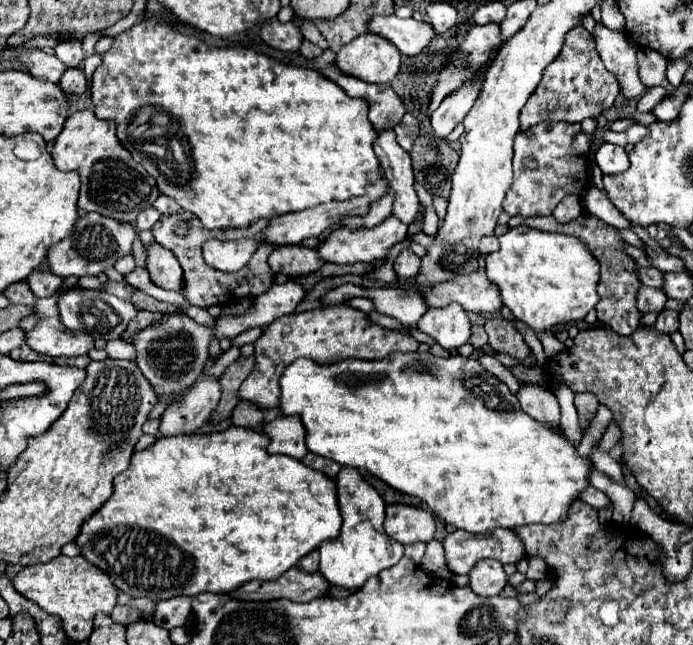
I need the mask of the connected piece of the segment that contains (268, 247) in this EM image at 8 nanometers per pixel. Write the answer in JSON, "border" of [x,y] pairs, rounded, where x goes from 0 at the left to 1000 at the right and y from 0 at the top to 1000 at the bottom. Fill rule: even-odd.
{"border":[[[258,329],[258,332],[250,332],[250,335],[235,335],[221,353],[221,366],[224,366],[224,375],[229,375],[232,381],[238,384],[247,384],[250,394],[255,397],[261,416],[264,416],[264,431],[267,431],[267,462],[281,471],[281,474],[290,474],[290,478],[302,478],[307,471],[333,471],[333,465],[342,465],[342,462],[359,462],[359,459],[374,459],[380,456],[394,437],[397,437],[397,425],[394,419],[388,416],[385,409],[385,400],[388,394],[400,384],[397,378],[388,378],[388,375],[377,375],[371,381],[371,388],[365,391],[359,409],[342,422],[316,422],[316,419],[307,419],[304,412],[299,412],[290,400],[290,378],[302,369],[313,369],[313,372],[345,372],[345,369],[354,369],[354,366],[374,366],[380,357],[385,353],[385,341],[371,341],[368,347],[362,347],[359,353],[336,353],[336,357],[296,357],[290,350],[290,344],[273,332],[273,329]],[[261,344],[270,344],[270,363],[267,366],[258,366],[253,357]]]}

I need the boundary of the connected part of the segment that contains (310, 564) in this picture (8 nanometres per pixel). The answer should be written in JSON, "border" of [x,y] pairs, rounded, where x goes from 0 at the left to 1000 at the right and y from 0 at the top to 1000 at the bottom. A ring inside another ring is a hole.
{"border":[[[455,853],[455,856],[443,859],[443,862],[431,871],[431,878],[434,878],[440,887],[455,890],[455,887],[457,887],[457,881],[460,881],[460,853]]]}

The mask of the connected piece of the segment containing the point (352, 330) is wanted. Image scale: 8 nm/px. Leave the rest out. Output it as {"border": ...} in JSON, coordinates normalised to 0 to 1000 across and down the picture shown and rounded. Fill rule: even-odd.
{"border":[[[469,474],[434,487],[405,490],[391,499],[368,530],[368,571],[354,586],[345,605],[345,620],[365,623],[377,636],[403,633],[403,586],[408,574],[429,555],[446,555],[457,564],[483,564],[504,555],[553,558],[567,546],[599,546],[602,527],[570,512],[556,512],[538,502],[527,484],[504,474]]]}

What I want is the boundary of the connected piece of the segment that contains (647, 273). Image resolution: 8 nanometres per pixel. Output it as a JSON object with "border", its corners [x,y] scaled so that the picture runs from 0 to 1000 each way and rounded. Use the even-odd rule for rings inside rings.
{"border":[[[919,412],[922,419],[922,431],[931,443],[937,447],[948,447],[948,450],[957,450],[957,422],[948,419],[948,416],[928,416],[928,412]]]}

